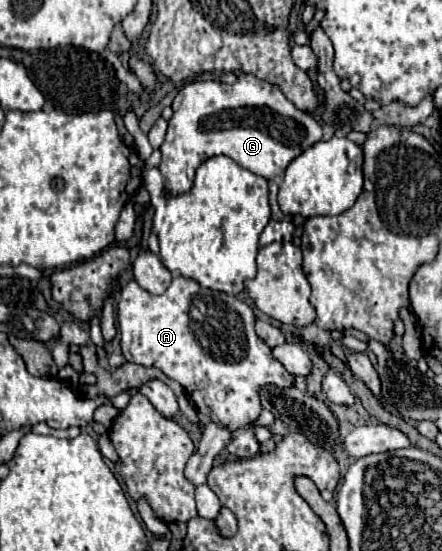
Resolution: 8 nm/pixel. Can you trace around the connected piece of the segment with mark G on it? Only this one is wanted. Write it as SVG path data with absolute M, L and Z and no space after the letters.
M240 74L236 84L222 84L212 80L198 80L186 84L178 96L172 102L172 118L168 122L168 132L164 138L164 144L160 146L162 162L160 172L164 176L164 192L170 196L186 194L194 184L194 172L196 168L212 158L212 156L228 156L234 162L238 162L242 168L264 176L268 180L274 180L284 174L288 164L298 158L304 150L314 146L322 140L322 126L304 110L298 110L286 96L280 92L278 86L258 80L252 74Z

